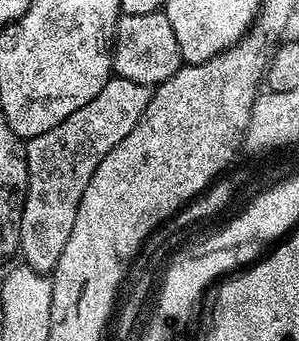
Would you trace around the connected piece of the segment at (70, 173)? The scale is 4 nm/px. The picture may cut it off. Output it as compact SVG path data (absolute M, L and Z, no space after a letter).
M113 77L98 89L98 93L82 109L74 109L66 121L54 125L54 129L46 129L46 133L38 133L27 140L28 157L28 192L24 198L22 209L22 225L20 226L19 254L24 255L23 262L41 273L51 273L58 265L58 257L62 257L62 249L66 249L66 241L70 241L70 229L74 229L74 217L78 217L78 205L82 193L86 193L86 185L90 185L90 177L94 177L94 169L102 165L102 157L138 125L146 105L152 99L153 88L147 83L126 81Z

